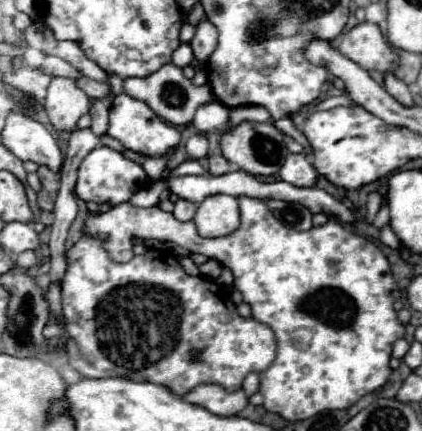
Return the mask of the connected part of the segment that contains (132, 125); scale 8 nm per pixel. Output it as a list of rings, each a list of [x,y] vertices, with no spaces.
[[[119,94],[109,110],[109,136],[117,138],[125,148],[131,148],[143,156],[165,156],[167,152],[171,152],[179,140],[181,134],[175,126],[171,126],[169,122],[165,122],[163,118],[159,118],[157,114],[153,114],[153,110],[149,110],[149,106],[145,106],[145,102],[135,100],[127,94]]]

